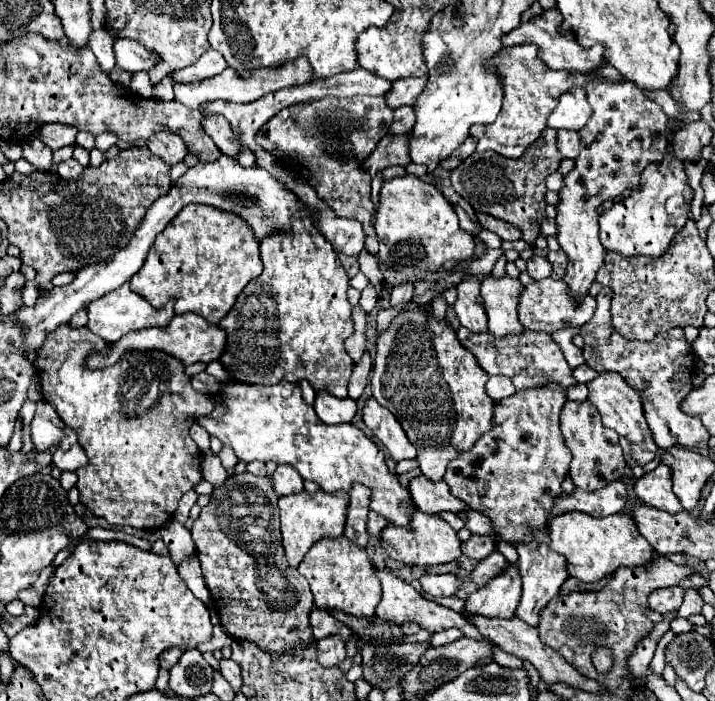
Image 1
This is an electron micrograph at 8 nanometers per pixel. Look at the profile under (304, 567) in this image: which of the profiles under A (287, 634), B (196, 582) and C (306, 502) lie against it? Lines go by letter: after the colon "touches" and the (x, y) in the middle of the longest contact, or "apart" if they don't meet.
A: touches (308, 584)
B: apart
C: touches (316, 543)

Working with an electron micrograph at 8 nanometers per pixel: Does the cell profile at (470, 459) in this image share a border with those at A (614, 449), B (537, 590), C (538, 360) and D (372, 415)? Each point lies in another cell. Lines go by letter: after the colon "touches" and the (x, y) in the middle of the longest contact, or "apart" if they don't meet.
A: touches (563, 437)
B: touches (533, 537)
C: touches (544, 386)
D: apart

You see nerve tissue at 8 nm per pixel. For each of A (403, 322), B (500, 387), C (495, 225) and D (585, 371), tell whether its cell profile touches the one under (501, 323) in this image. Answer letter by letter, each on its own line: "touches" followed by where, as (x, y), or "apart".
A: apart
B: apart
C: apart
D: apart

